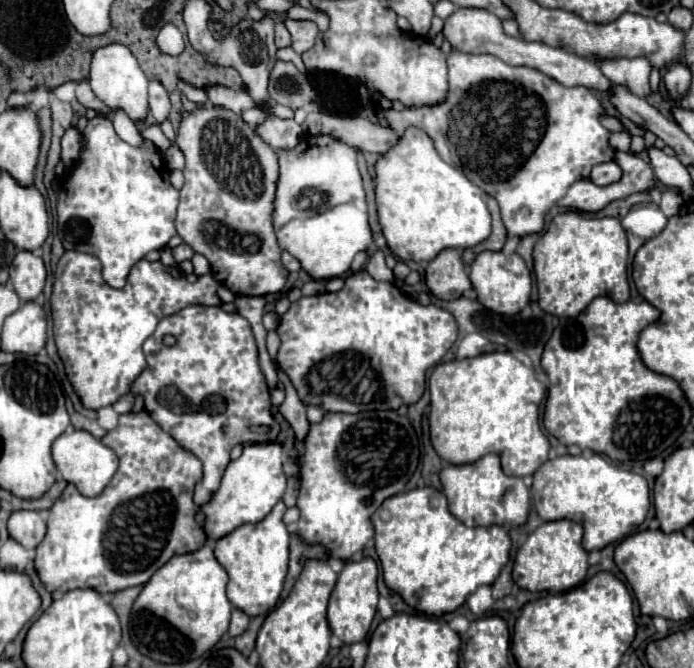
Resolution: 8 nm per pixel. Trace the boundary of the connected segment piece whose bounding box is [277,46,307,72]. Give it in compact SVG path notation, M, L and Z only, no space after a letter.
M281 48L281 50L277 50L277 58L281 58L281 60L289 60L289 62L293 62L295 66L297 66L297 70L301 70L301 72L307 72L307 68L305 68L305 64L303 64L303 60L301 60L301 54L297 54L293 48Z

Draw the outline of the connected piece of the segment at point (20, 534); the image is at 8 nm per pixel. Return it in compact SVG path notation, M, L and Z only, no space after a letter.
M17 510L9 516L9 534L25 548L37 548L45 538L47 524L35 510Z

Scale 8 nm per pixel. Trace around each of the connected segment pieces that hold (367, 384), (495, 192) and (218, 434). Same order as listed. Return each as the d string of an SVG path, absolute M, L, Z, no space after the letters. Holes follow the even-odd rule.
M365 270L349 274L339 292L303 296L281 316L279 364L293 382L307 406L321 406L325 412L357 414L361 410L397 410L401 404L415 404L425 392L427 368L435 366L457 340L453 314L407 298L395 284L377 282Z
M451 50L447 66L449 94L443 102L423 108L405 108L401 112L383 110L377 114L379 122L391 126L399 136L409 126L425 130L445 162L453 164L473 184L499 202L501 218L509 236L521 238L527 234L539 234L547 210L567 194L567 188L573 182L589 178L593 166L615 158L615 150L609 144L613 132L601 122L601 118L607 116L603 104L589 88L567 88L535 68L509 66L493 54L465 54L461 50Z
M187 306L173 316L167 316L159 322L153 336L143 344L147 358L147 368L133 380L131 394L143 396L145 410L149 416L171 434L181 448L195 454L203 464L203 478L195 486L195 504L207 504L217 492L223 472L229 464L229 454L235 444L243 442L273 442L279 434L279 424L271 416L271 400L265 376L259 368L257 344L251 332L251 324L235 314L225 312L219 306ZM173 334L177 344L167 348L163 346L163 336ZM253 426L269 426L265 434L253 432Z

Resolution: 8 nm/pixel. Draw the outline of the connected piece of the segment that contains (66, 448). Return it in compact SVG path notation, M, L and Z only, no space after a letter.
M69 430L61 434L53 442L53 462L61 470L63 478L75 484L83 496L97 496L109 484L119 464L117 454L109 446L105 446L99 438L93 438L85 430Z

